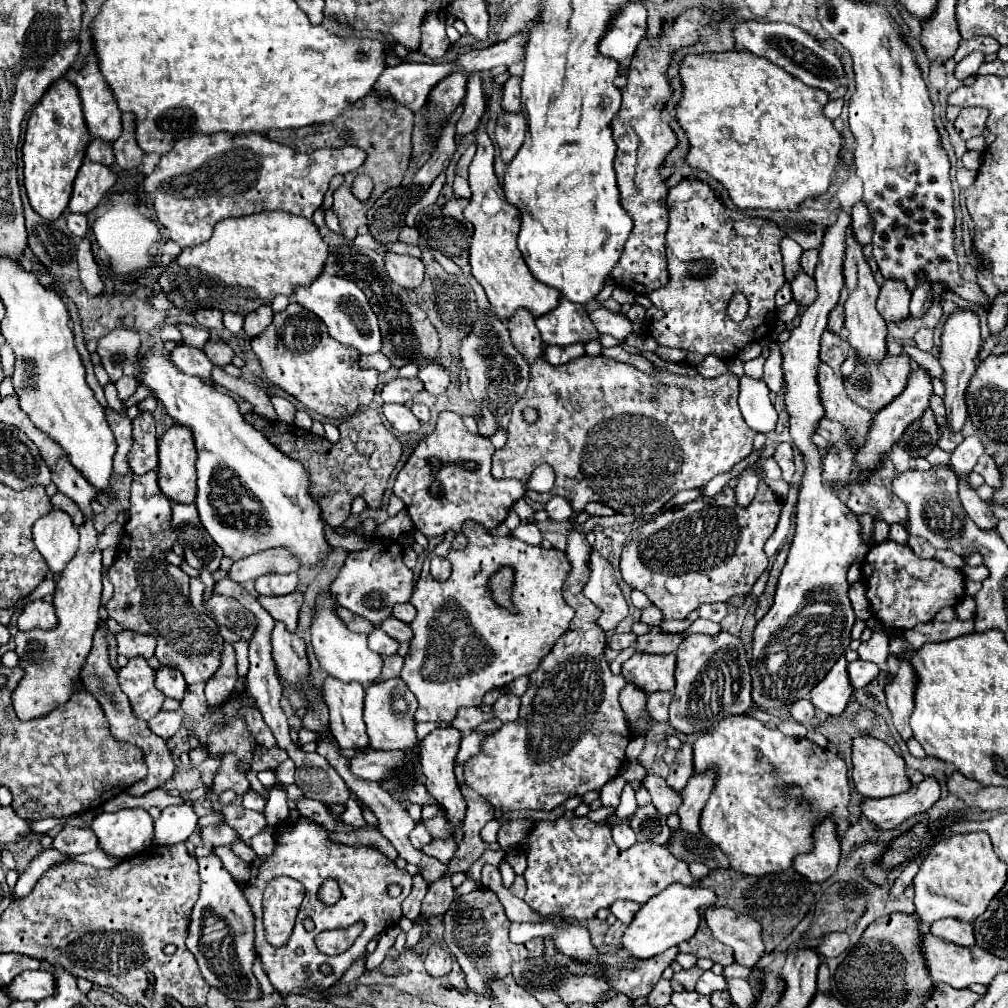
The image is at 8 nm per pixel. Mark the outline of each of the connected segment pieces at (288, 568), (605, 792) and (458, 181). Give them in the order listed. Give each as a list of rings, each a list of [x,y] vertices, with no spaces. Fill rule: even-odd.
[[[271,549],[259,555],[243,557],[229,567],[227,577],[237,583],[256,580],[268,574],[287,574],[299,571],[299,561],[287,553],[287,549]]]
[[[619,775],[619,777],[615,777],[615,779],[611,779],[607,785],[603,785],[603,789],[601,789],[601,803],[605,805],[605,807],[609,807],[609,805],[619,805],[619,797],[621,797],[621,791],[623,791],[623,787],[625,787],[625,779]]]
[[[455,175],[453,189],[455,189],[455,195],[457,195],[457,197],[465,197],[465,199],[469,199],[469,197],[471,197],[469,183],[467,183],[467,179],[465,179],[465,177],[461,177],[461,175]]]

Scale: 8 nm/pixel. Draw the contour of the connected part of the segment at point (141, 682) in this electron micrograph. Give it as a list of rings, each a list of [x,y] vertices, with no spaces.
[[[133,657],[125,667],[119,669],[119,683],[123,693],[129,697],[137,717],[149,721],[161,711],[165,695],[155,687],[155,669],[143,659]]]

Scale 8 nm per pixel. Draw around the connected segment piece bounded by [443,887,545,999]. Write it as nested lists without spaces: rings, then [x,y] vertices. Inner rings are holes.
[[[475,889],[469,895],[457,897],[449,911],[445,913],[445,947],[455,955],[459,961],[469,989],[473,989],[479,997],[493,999],[491,989],[487,987],[487,981],[491,979],[503,979],[511,973],[511,965],[515,961],[541,957],[545,951],[545,941],[541,937],[515,945],[509,939],[509,925],[511,921],[505,915],[505,909],[497,895],[491,889]]]

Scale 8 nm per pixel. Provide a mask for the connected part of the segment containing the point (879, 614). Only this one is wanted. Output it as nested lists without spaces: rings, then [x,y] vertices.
[[[889,539],[875,543],[869,549],[861,565],[861,575],[873,617],[885,627],[897,631],[933,621],[943,607],[953,607],[965,597],[965,577],[961,571],[949,569],[937,559],[919,559],[911,547]]]

